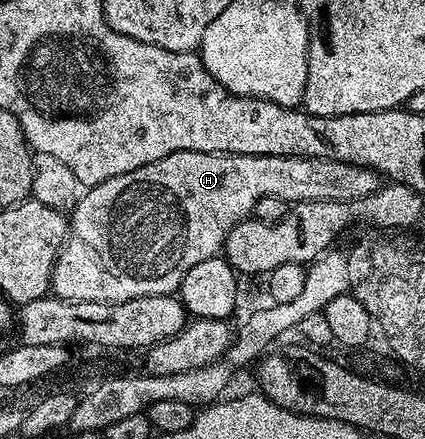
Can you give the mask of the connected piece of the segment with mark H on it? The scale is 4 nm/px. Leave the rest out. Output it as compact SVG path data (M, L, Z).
M192 150L173 152L161 160L153 160L153 164L145 164L145 168L125 172L125 176L113 176L113 180L105 180L101 184L84 189L80 193L79 201L75 203L74 210L70 211L67 238L59 249L59 255L51 273L51 290L54 297L63 298L66 302L124 302L130 298L140 298L141 296L174 295L179 289L181 280L185 280L185 272L189 272L189 268L193 268L193 264L201 264L201 260L216 257L223 249L223 242L227 238L227 233L237 223L254 215L257 200L261 200L265 196L277 196L277 200L285 200L289 204L312 202L313 200L352 202L377 192L380 185L380 175L376 174L374 170L357 164L345 164L337 160L257 156L256 154L210 154L209 152L193 152Z

